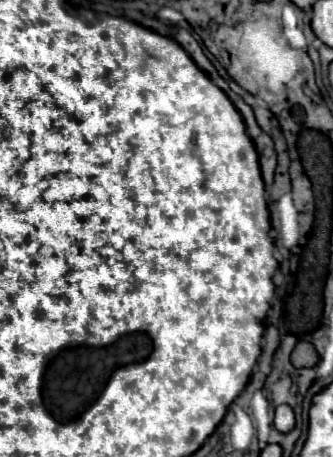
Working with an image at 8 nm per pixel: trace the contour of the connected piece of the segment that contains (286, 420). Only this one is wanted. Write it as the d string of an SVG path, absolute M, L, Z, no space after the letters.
M282 404L276 408L276 416L274 416L274 428L278 432L290 432L294 428L294 412L290 406Z

